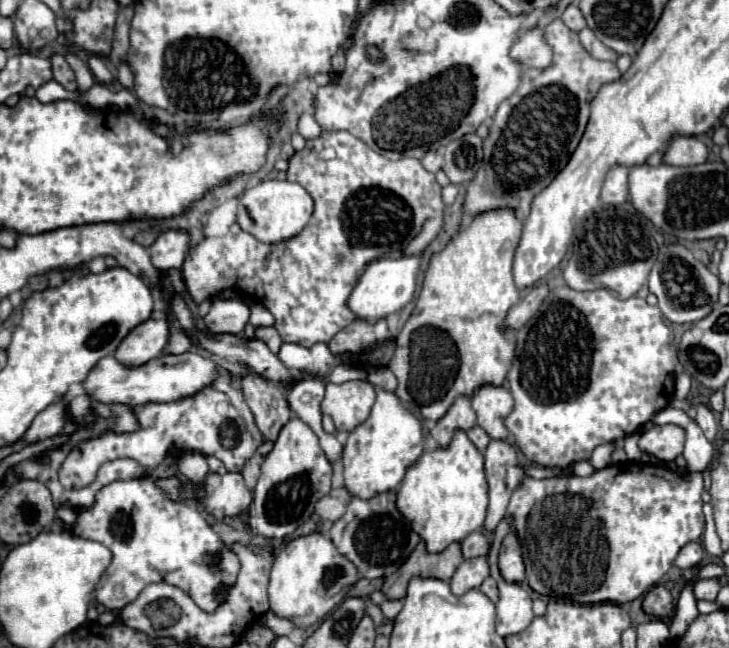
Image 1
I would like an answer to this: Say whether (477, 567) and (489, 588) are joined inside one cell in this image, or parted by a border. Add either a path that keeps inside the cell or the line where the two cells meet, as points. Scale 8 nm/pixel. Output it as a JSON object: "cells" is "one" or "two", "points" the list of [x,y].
{"cells":"two","points":[[479,588],[483,584],[483,581],[485,581],[485,579],[487,579],[487,577],[490,576]]}

